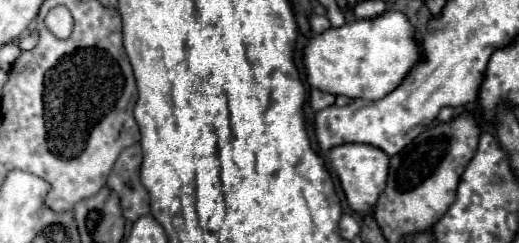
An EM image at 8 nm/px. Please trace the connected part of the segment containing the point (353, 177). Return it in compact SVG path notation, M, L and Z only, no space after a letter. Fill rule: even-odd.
M347 143L347 145L339 145L331 149L331 167L335 169L341 189L345 193L345 199L349 203L349 207L365 217L371 207L375 205L377 197L383 193L385 189L385 181L387 181L387 171L389 171L389 155L377 147L371 145L361 145L361 143Z

